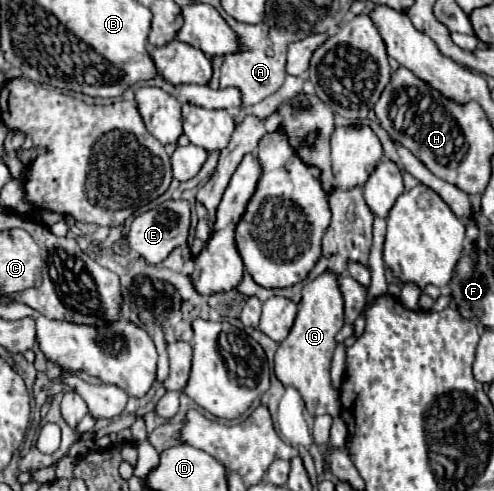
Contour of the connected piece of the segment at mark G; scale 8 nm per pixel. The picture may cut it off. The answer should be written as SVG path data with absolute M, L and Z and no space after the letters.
M327 272L317 276L313 282L307 282L303 288L303 298L299 302L299 312L289 336L279 344L275 354L275 376L283 382L283 386L293 386L311 416L331 414L337 416L341 410L339 390L333 388L329 368L333 350L337 346L335 334L343 326L343 298L337 286L337 276Z

